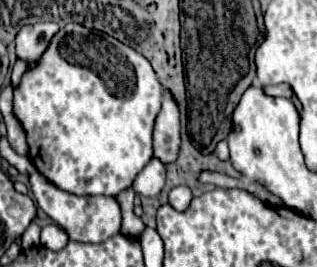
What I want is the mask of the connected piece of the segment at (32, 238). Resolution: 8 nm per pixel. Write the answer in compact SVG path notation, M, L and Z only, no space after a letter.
M32 221L30 227L24 231L20 245L22 245L22 249L30 249L30 247L34 247L38 243L40 243L40 227Z

